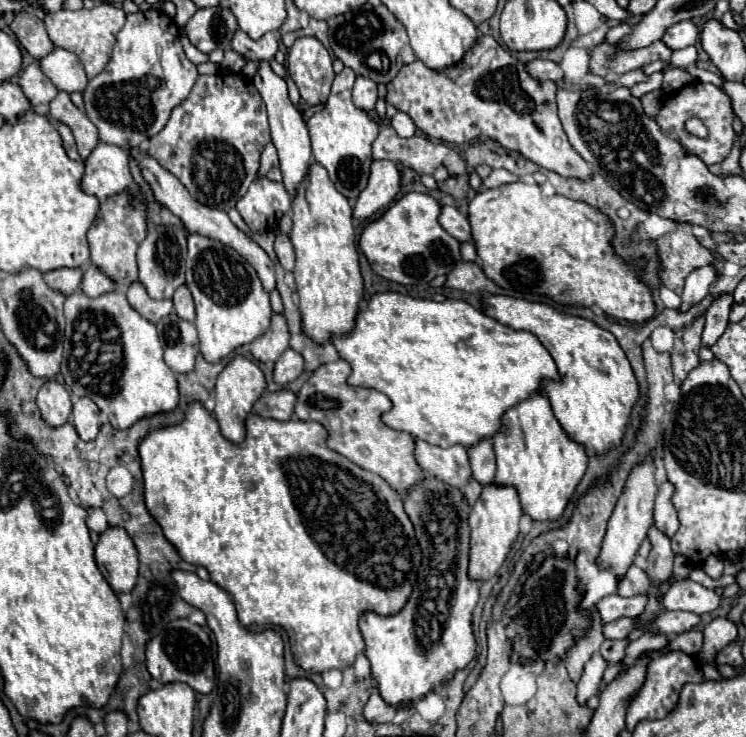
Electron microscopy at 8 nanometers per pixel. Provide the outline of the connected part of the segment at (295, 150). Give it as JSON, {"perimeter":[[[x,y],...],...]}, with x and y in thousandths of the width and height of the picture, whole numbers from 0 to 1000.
{"perimeter":[[[350,84],[347,95],[345,95],[345,103],[339,106],[339,114],[347,122],[355,144],[358,144],[361,168],[363,168],[363,187],[366,187],[366,195],[369,195],[371,209],[374,209],[374,228],[377,228],[377,236],[379,236],[379,252],[385,255],[385,261],[390,266],[395,266],[398,263],[398,252],[412,239],[412,231],[414,231],[414,223],[417,223],[417,193],[414,193],[412,168],[409,168],[406,157],[403,157],[403,149],[398,149],[390,141],[390,136],[385,130],[382,109],[377,103],[371,103],[361,92],[361,87]]]}

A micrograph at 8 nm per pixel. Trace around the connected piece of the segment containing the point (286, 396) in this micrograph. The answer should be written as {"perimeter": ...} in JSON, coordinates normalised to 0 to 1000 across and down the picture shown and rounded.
{"perimeter":[[[387,529],[374,532],[355,532],[339,551],[345,564],[350,567],[366,567],[366,570],[387,570],[393,567],[398,537]]]}

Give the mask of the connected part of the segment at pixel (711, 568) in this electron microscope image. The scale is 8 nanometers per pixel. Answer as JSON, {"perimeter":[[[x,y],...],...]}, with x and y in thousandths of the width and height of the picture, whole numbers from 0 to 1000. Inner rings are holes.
{"perimeter":[[[953,754],[953,757],[948,757],[942,773],[945,773],[953,784],[964,784],[964,782],[969,779],[969,760],[966,760],[966,754]]]}

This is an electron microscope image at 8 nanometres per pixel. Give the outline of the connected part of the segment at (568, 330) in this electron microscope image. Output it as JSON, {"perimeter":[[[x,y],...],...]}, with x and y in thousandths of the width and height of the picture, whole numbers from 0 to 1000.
{"perimeter":[[[650,402],[647,404],[647,423],[674,440],[680,440],[688,448],[704,448],[720,456],[720,461],[733,472],[739,486],[747,494],[747,502],[752,507],[752,518],[733,518],[733,540],[739,545],[741,562],[749,570],[752,581],[760,586],[760,592],[779,602],[787,613],[795,613],[800,619],[811,619],[816,611],[830,608],[832,597],[838,592],[838,583],[846,573],[849,551],[857,543],[857,521],[849,510],[849,502],[843,497],[840,483],[835,483],[835,475],[830,472],[824,456],[819,450],[798,442],[790,434],[773,431],[773,429],[755,429],[736,412],[725,410],[706,410],[701,404],[685,404],[685,402]]]}

